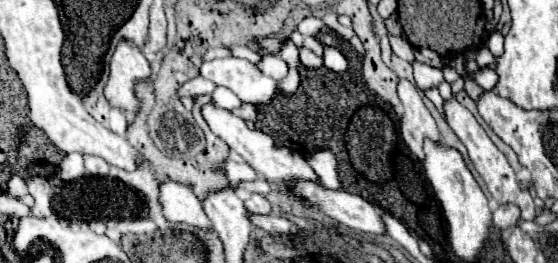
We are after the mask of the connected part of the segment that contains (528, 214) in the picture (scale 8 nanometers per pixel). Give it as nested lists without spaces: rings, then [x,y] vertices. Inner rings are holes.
[[[456,100],[452,102],[446,102],[444,104],[446,108],[446,120],[450,124],[450,128],[456,132],[456,136],[462,140],[462,144],[468,148],[468,154],[470,154],[470,160],[474,164],[474,168],[478,170],[478,174],[482,176],[482,180],[486,182],[486,188],[488,192],[492,194],[492,198],[498,202],[498,204],[516,204],[520,208],[520,220],[534,220],[536,218],[536,206],[534,206],[534,200],[530,196],[528,190],[520,188],[520,182],[512,170],[512,166],[508,164],[506,156],[494,146],[494,142],[488,138],[488,134],[484,132],[484,128],[476,122],[476,118],[472,116],[470,110],[466,110],[462,104],[458,104]]]

